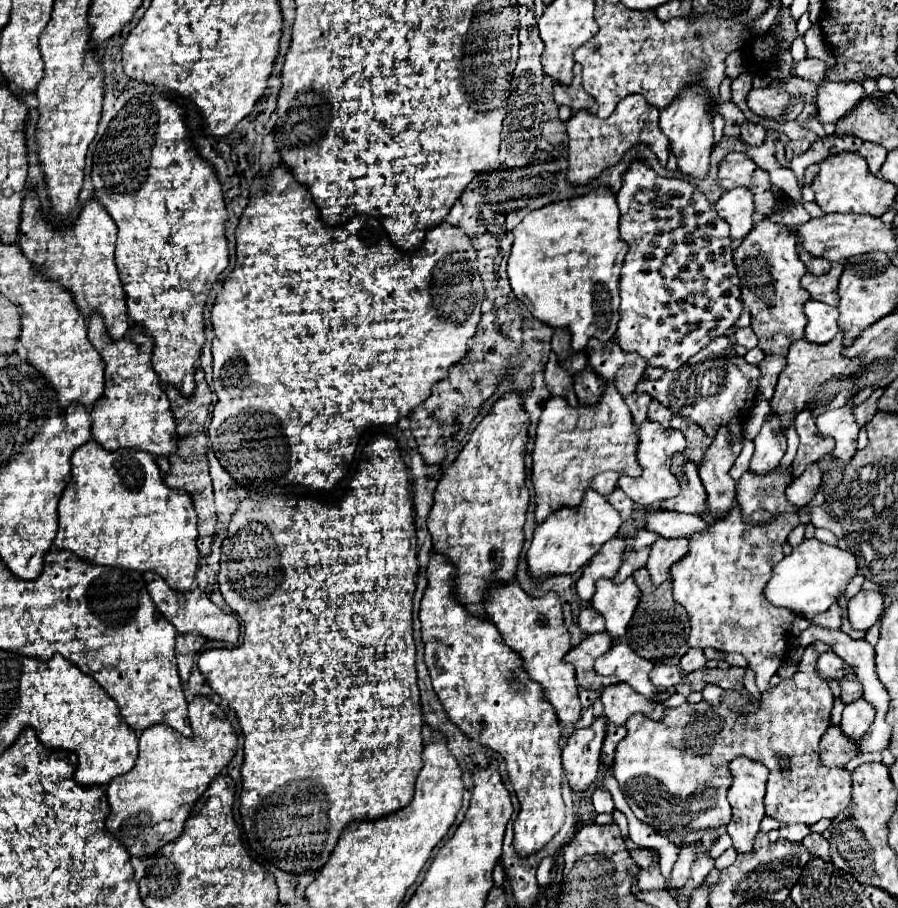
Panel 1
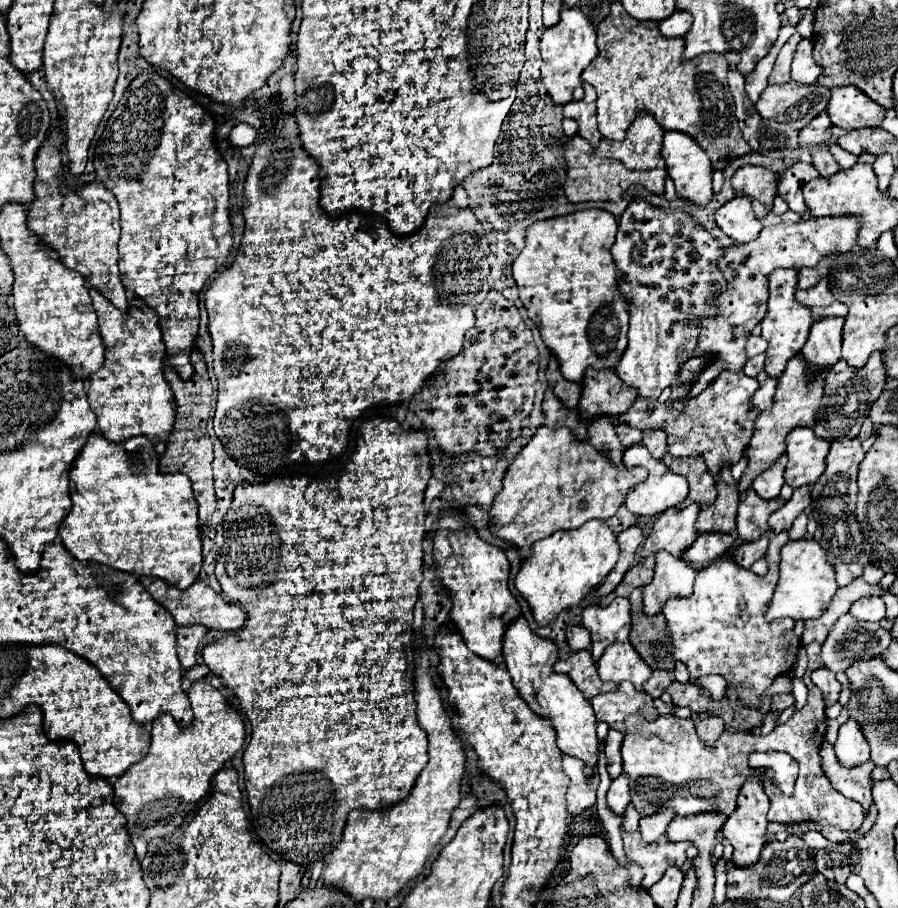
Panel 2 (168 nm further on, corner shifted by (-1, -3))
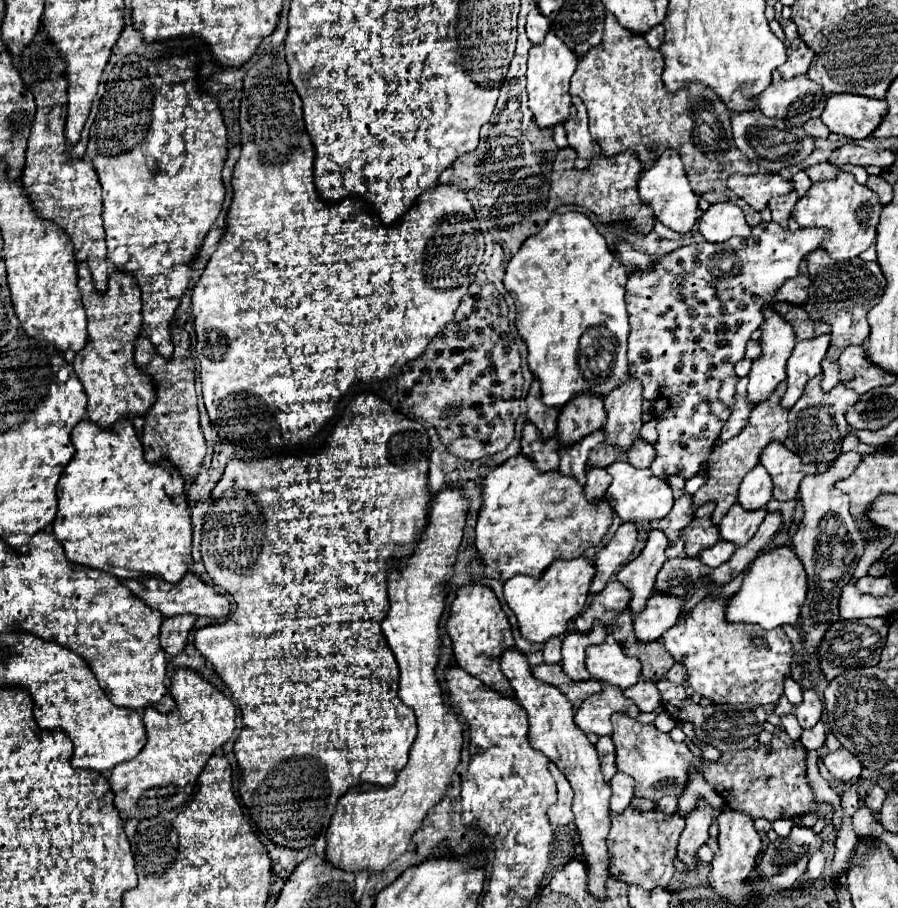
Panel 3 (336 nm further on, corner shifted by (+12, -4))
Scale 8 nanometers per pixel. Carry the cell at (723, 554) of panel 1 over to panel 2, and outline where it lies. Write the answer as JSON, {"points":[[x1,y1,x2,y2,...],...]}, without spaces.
{"points":[[768,531,770,547,766,561,770,571,766,577,758,577,746,569,740,569,732,561,732,551,722,559,696,573,694,593,688,599,670,599,662,609,674,645,672,657,684,661,692,677,722,675,730,687,728,699,740,701,744,707,760,709,762,697,772,681,792,671,800,639,794,635,794,621,768,623,764,619,766,603,770,603,776,581,780,549,788,541,788,533]]}

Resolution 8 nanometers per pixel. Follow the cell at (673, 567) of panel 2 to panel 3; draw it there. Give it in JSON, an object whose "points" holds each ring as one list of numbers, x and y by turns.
{"points":[[653,592,645,608,633,618,637,640,641,642,657,640,667,628,675,624,675,620,679,618,681,604,683,600,679,596,661,596,659,592]]}

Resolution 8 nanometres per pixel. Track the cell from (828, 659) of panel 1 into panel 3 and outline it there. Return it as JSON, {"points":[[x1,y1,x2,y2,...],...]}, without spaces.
{"points":[[815,688,803,690,803,702,799,706,793,706,789,712,793,712,801,724,801,728,813,728,823,712,823,704,815,692]]}

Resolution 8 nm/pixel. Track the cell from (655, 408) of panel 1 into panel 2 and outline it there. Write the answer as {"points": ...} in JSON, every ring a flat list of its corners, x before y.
{"points":[[646,431,642,437,642,445,650,451,654,459,662,459,666,455,666,435,664,431]]}

